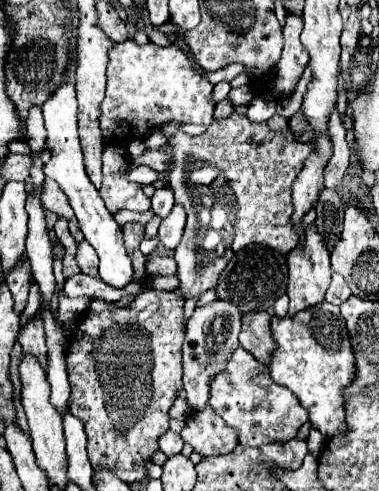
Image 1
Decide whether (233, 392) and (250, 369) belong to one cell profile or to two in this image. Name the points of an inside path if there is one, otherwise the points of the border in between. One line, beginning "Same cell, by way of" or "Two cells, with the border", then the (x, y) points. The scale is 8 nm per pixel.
Same cell, by way of (242, 385)

